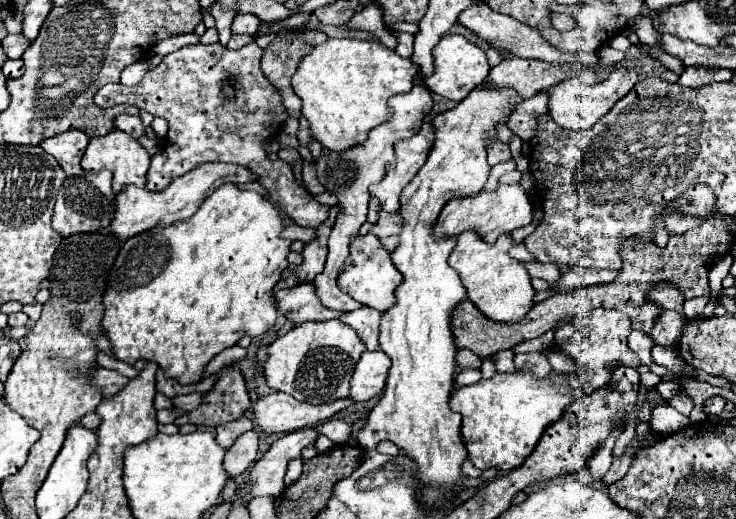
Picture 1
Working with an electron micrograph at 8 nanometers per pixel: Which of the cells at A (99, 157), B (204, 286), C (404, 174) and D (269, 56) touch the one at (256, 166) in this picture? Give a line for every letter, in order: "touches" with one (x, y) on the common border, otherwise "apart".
A: touches (148, 170)
B: touches (277, 206)
C: apart
D: touches (273, 84)

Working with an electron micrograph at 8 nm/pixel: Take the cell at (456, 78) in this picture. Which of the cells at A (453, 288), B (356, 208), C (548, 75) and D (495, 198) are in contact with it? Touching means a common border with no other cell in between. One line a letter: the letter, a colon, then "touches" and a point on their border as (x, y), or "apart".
A: touches (468, 93)
B: touches (426, 87)
C: touches (486, 77)
D: apart

